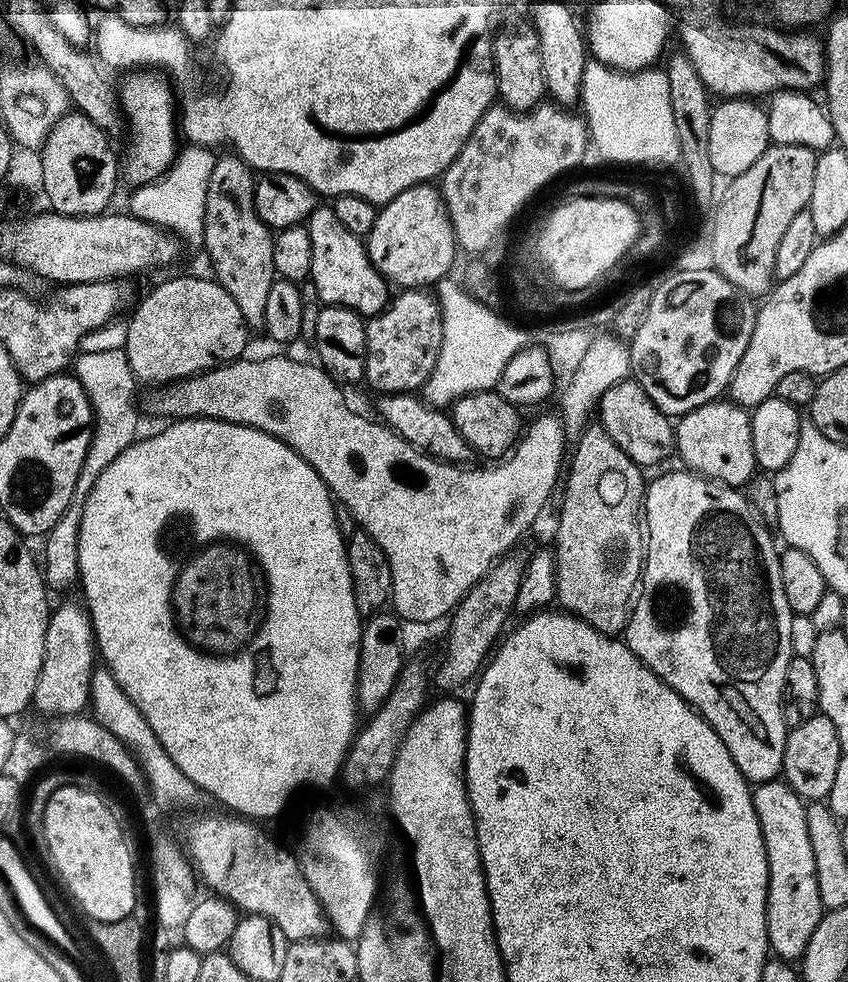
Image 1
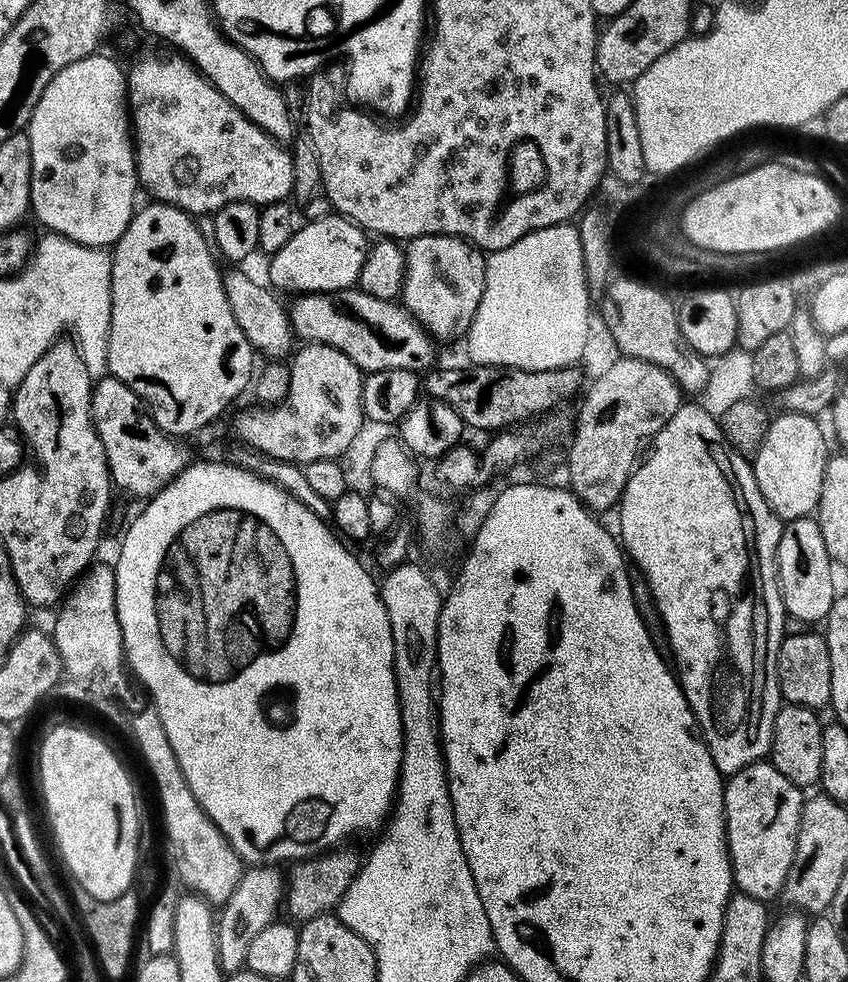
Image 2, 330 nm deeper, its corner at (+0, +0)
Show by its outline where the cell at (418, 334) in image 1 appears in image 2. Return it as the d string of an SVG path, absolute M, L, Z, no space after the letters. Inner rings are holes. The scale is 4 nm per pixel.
M415 236L407 241L404 253L404 307L420 323L421 328L437 341L467 337L468 328L478 310L478 302L482 302L485 263L485 253L458 236Z

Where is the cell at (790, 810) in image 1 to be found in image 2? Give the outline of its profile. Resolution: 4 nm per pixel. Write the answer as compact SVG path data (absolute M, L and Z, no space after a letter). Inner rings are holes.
M757 762L727 777L724 786L724 831L728 842L728 856L732 859L732 879L743 895L765 902L779 897L784 890L786 874L796 853L796 839L806 796L790 778L778 774L771 762Z

